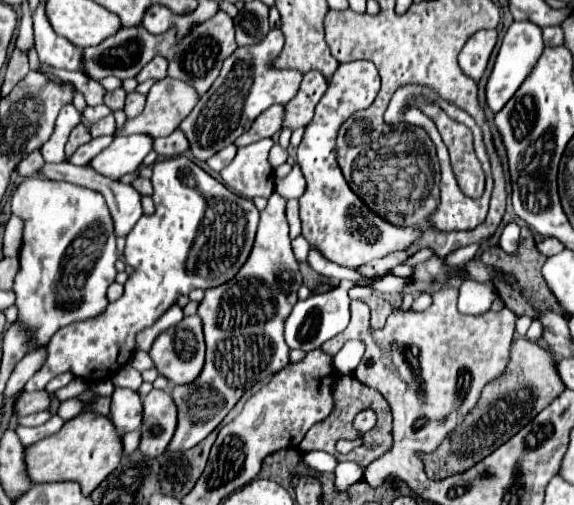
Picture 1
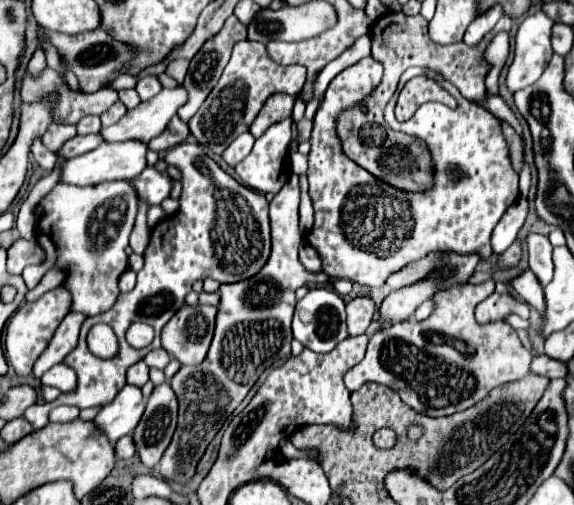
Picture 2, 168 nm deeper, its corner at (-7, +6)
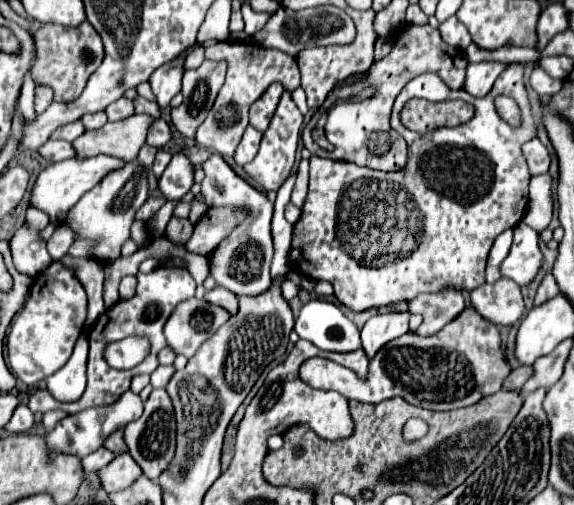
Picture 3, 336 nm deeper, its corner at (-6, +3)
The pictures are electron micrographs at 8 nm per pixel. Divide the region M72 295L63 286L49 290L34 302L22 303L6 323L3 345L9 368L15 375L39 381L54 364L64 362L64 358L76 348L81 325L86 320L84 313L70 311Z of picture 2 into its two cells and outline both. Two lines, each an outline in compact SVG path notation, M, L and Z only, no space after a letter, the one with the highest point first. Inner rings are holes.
M63 286L49 290L34 302L22 303L6 323L3 333L3 345L9 368L15 375L25 379L31 378L32 368L37 358L52 340L53 333L57 330L59 323L64 320L72 307L72 295Z
M69 311L53 333L52 340L41 353L32 368L31 380L39 381L43 374L53 368L54 364L64 362L64 358L76 348L81 325L86 320L84 313Z

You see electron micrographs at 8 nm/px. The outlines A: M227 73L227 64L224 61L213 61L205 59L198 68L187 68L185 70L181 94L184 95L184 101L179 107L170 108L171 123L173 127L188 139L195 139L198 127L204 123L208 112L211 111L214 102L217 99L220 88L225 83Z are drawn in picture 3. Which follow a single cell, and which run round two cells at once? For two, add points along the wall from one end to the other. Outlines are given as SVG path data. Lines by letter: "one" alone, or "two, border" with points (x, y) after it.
A: one

